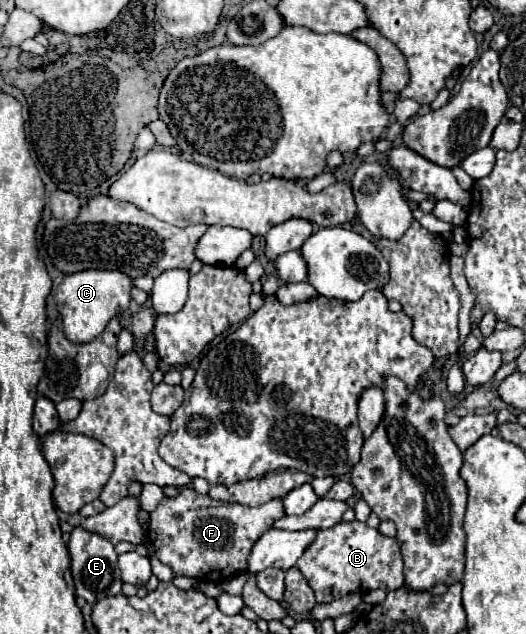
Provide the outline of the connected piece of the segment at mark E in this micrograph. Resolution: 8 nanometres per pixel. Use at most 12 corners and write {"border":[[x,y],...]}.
{"border":[[77,525],[67,549],[89,605],[121,593],[109,539]]}

